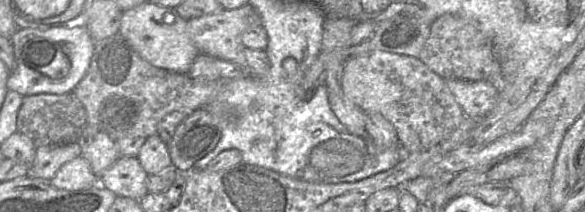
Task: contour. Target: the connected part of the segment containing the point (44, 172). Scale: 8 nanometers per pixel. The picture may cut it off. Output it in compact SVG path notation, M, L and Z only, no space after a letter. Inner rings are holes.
M78 142L41 146L37 148L34 162L26 176L51 180L62 165L79 156L81 147Z

